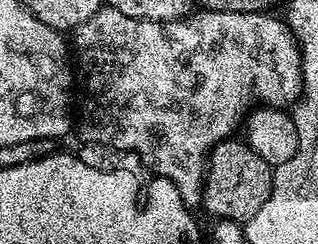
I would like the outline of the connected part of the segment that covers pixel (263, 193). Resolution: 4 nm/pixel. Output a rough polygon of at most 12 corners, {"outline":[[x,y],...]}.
{"outline":[[236,137],[214,145],[203,210],[247,221],[274,167]]}

